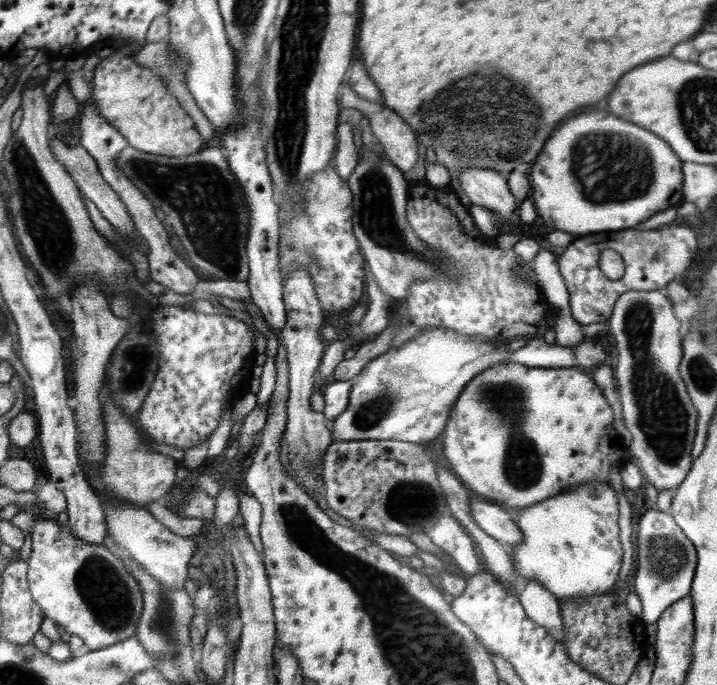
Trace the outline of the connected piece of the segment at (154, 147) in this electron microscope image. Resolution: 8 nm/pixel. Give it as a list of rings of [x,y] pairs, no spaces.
[[[108,50],[96,66],[93,83],[92,98],[100,115],[118,129],[132,148],[166,157],[188,156],[204,148],[192,117],[168,92],[166,82],[138,66],[132,57]]]

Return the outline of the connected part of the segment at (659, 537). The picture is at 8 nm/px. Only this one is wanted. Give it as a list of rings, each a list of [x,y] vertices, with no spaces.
[[[648,509],[646,514],[642,514],[638,528],[638,567],[632,584],[632,593],[639,596],[642,603],[642,618],[640,625],[655,624],[672,603],[691,594],[692,581],[697,565],[697,552],[695,545],[688,540],[683,530],[676,524],[670,513],[655,509]]]

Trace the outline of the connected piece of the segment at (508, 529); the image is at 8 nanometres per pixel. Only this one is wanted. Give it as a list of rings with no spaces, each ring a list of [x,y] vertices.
[[[470,493],[469,500],[470,514],[476,520],[476,524],[488,536],[506,542],[514,550],[514,547],[522,541],[522,532],[503,506],[494,502],[488,504],[488,501],[484,501],[472,493]]]

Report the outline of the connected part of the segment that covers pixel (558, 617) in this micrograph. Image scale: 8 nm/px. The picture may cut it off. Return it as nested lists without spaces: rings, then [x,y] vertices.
[[[530,580],[520,587],[518,597],[528,618],[540,624],[542,628],[546,628],[549,636],[562,643],[564,640],[562,613],[560,613],[559,602],[552,593],[536,580]]]

